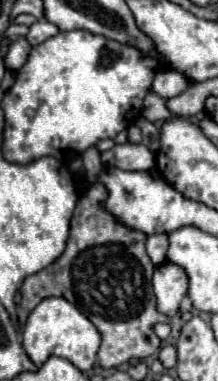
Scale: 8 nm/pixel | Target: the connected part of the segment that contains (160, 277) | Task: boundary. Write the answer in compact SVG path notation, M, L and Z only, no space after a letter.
M164 262L156 268L154 272L154 278L152 278L152 284L154 284L154 294L156 294L156 300L158 300L158 310L172 318L176 312L178 312L178 306L180 306L180 300L186 296L186 290L188 290L188 276L184 274L184 270L176 264L170 264L170 262Z

